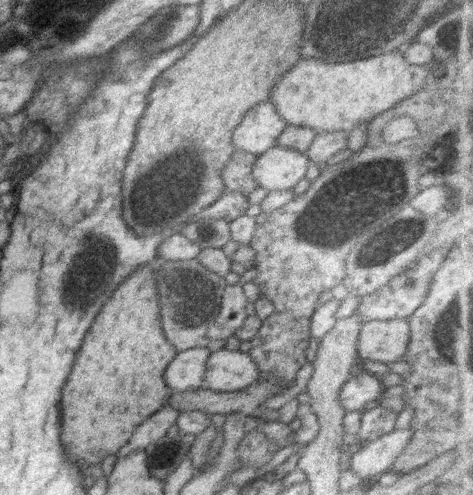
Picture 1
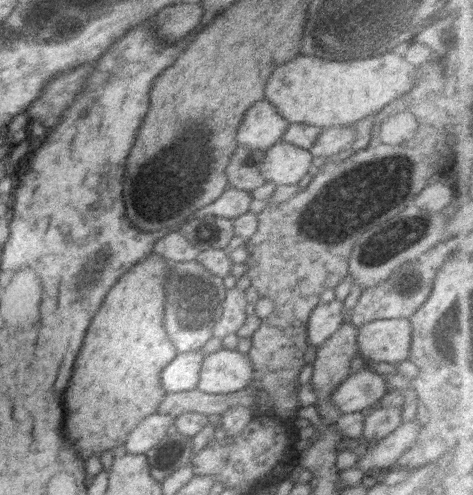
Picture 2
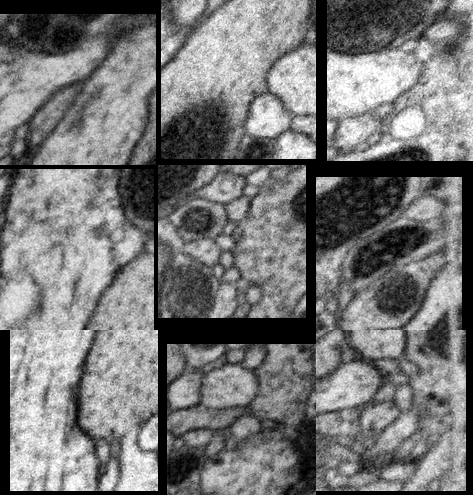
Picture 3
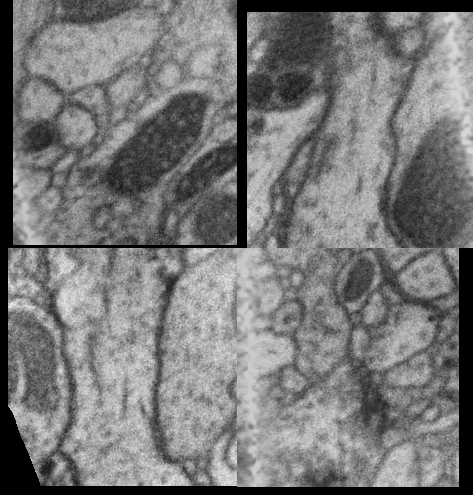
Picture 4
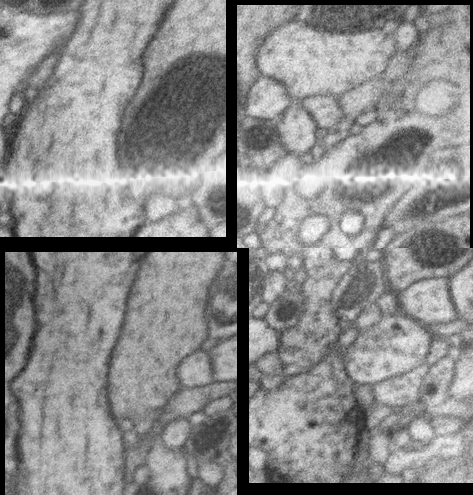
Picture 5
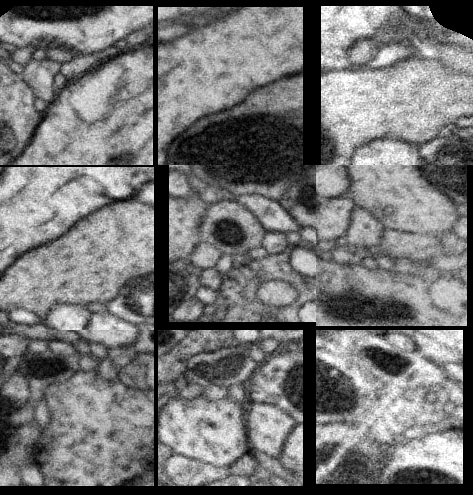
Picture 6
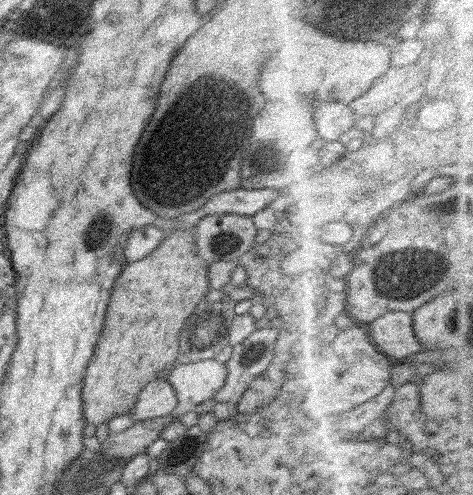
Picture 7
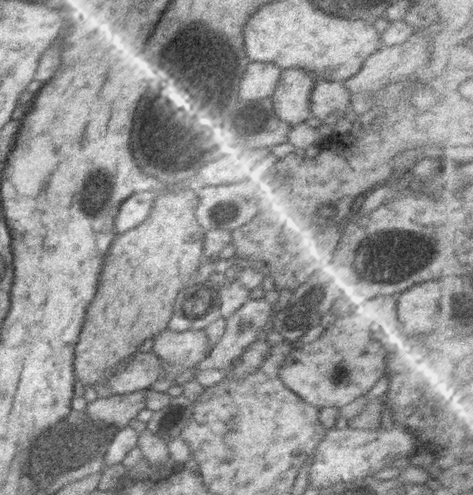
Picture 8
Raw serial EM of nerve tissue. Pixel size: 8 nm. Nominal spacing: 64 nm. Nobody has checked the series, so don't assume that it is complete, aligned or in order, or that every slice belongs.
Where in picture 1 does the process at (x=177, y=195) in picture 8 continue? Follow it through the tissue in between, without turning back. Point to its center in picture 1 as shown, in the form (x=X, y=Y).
(x=119, y=376)

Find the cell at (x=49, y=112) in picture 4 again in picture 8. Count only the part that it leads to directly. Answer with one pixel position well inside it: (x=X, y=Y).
(x=262, y=79)

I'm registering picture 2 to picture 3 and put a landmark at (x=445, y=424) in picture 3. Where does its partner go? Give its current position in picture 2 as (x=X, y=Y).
(x=453, y=429)

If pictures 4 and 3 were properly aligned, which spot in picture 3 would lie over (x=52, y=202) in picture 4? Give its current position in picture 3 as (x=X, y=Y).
(x=243, y=207)

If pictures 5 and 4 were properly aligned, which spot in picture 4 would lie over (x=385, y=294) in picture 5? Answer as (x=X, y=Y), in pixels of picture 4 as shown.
(x=385, y=280)

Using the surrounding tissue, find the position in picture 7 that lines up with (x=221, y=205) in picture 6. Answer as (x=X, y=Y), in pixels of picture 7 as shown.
(x=197, y=227)

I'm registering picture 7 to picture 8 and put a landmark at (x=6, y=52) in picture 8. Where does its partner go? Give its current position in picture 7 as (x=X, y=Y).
(x=8, y=87)

